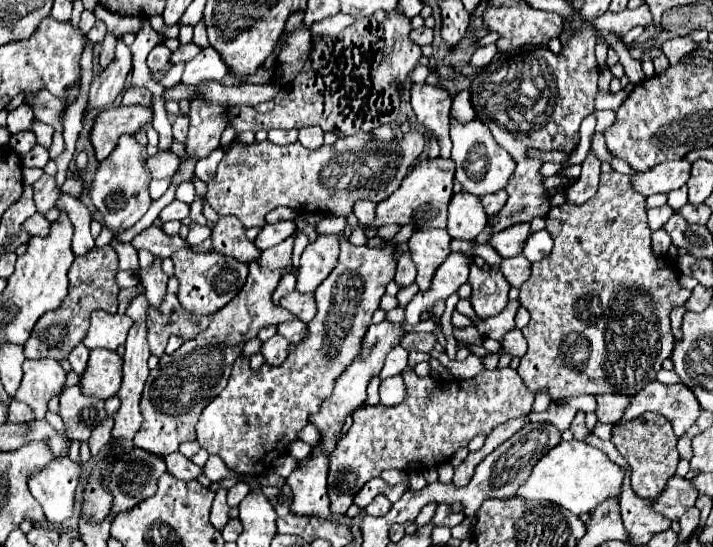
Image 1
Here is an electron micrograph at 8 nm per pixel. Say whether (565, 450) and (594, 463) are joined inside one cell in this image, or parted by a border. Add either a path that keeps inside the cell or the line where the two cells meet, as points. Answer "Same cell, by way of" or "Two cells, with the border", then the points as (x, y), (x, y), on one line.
Same cell, by way of (580, 457)

